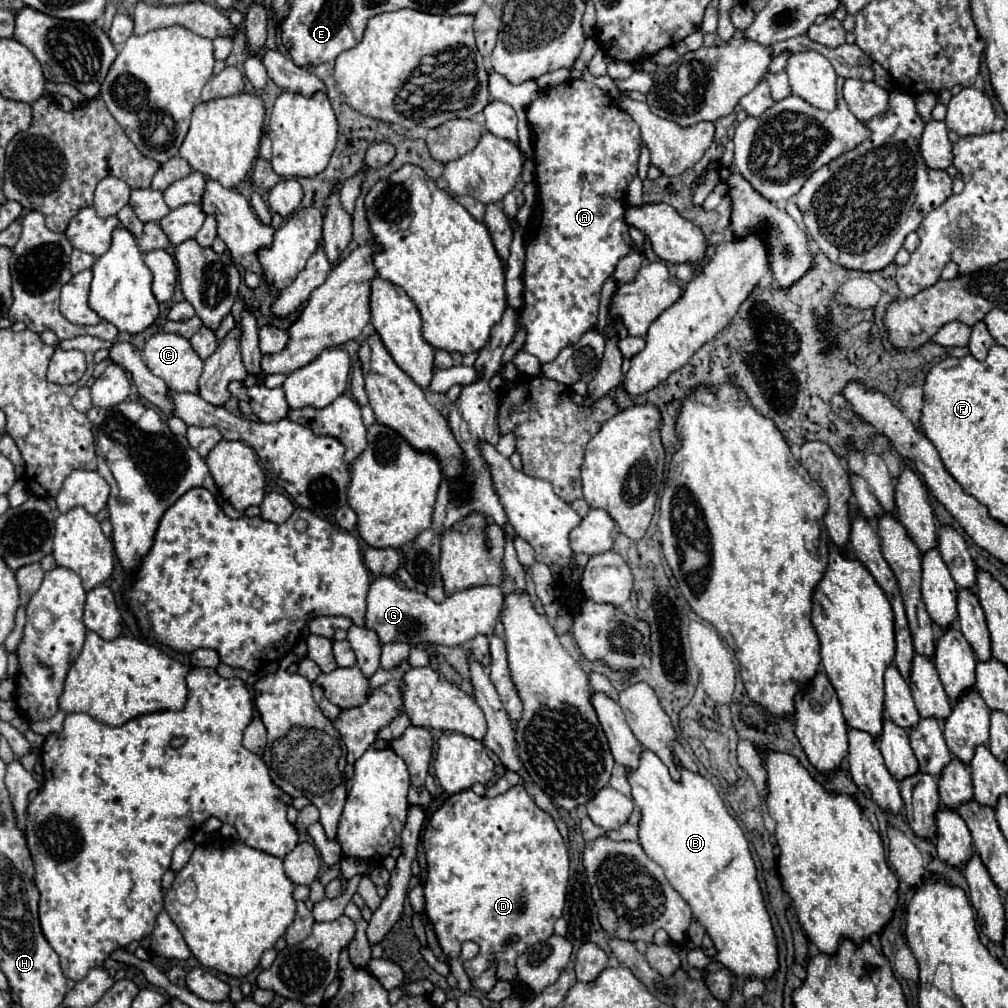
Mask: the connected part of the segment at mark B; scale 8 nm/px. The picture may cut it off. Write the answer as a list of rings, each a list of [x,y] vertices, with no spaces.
[[[648,749],[640,753],[638,769],[626,769],[634,805],[642,813],[642,819],[638,821],[640,845],[652,861],[662,865],[666,879],[672,883],[678,895],[692,907],[696,921],[700,921],[700,925],[714,941],[718,953],[716,957],[712,957],[712,961],[720,961],[738,977],[760,975],[760,979],[768,979],[778,971],[778,947],[770,915],[766,911],[762,891],[756,881],[756,865],[750,855],[748,841],[734,817],[728,813],[714,783],[702,777],[700,773],[688,771],[678,759],[674,759],[674,763],[680,769],[680,781],[674,781],[670,777],[668,767],[658,759],[656,753]]]

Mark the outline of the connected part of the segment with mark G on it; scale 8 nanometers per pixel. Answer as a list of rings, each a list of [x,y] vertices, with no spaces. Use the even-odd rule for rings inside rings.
[[[380,575],[372,581],[366,601],[364,627],[376,631],[380,645],[396,641],[408,645],[466,645],[476,637],[476,633],[492,635],[504,599],[500,587],[476,587],[452,593],[444,603],[434,603],[428,595],[406,589],[392,577]]]

